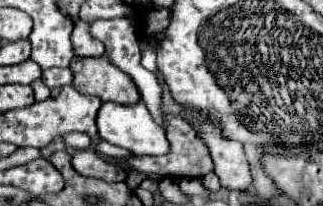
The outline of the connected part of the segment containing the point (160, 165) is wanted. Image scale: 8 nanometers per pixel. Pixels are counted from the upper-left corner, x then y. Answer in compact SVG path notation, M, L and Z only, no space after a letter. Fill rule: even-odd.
M167 114L167 122L169 122L169 126L167 126L167 140L171 144L171 152L167 156L131 156L131 158L125 160L129 166L133 166L135 170L139 170L139 174L131 174L129 172L127 184L129 184L131 190L135 190L137 184L141 184L145 180L147 172L155 172L155 174L159 174L163 178L167 178L167 176L173 176L173 178L181 178L181 176L201 178L201 176L209 174L213 170L211 154L207 150L207 144L199 138L197 130L191 124L187 124L185 120L169 116L169 114Z

